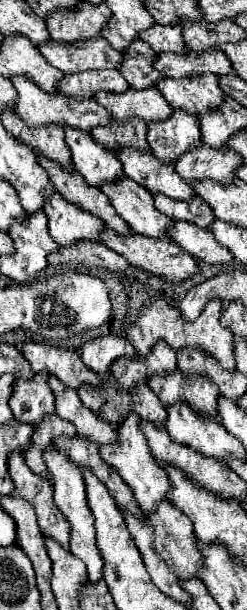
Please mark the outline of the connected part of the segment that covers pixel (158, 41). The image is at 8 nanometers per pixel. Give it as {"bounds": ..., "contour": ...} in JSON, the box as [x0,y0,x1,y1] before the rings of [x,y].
{"bounds":[140,24,190,54],"contour":[[[156,24],[154,28],[142,32],[140,38],[144,42],[148,42],[156,54],[164,54],[164,52],[186,54],[186,52],[190,52],[184,38],[182,38],[182,26],[160,26],[160,24]]]}

